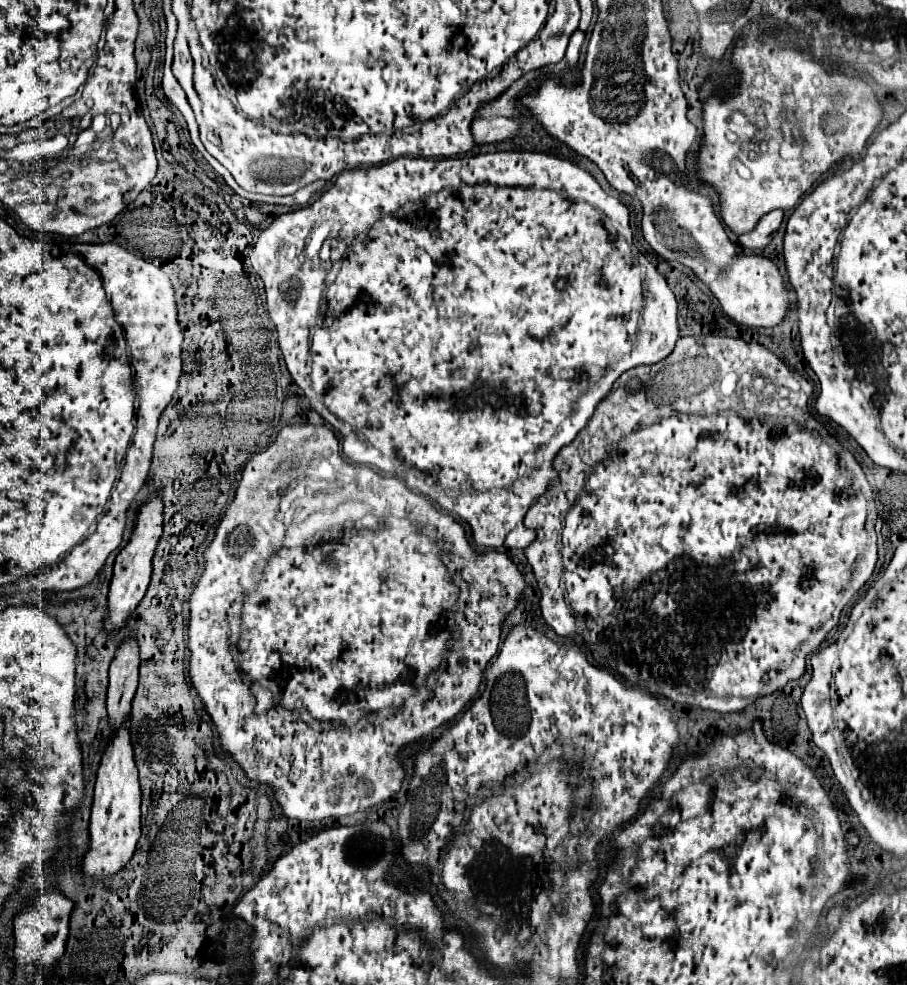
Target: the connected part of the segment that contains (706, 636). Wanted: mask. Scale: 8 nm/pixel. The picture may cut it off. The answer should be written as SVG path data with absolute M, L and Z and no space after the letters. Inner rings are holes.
M713 335L705 337L703 343L697 343L693 337L681 337L677 341L675 351L669 357L665 357L663 361L659 361L655 365L647 365L647 367L637 367L637 369L631 369L631 371L623 373L615 381L611 395L597 407L597 411L591 417L591 421L587 423L587 427L577 435L577 439L573 443L569 443L567 447L563 447L557 453L557 457L555 457L555 469L559 471L557 481L549 487L549 491L545 495L541 495L537 499L537 503L525 515L525 525L533 527L537 531L537 539L525 549L525 557L527 557L527 561L533 567L539 591L541 591L539 605L541 605L541 611L543 611L543 617L545 617L547 625L551 625L553 631L557 635L561 635L561 637L565 637L569 633L579 633L585 639L585 645L589 647L589 651L593 653L593 659L601 667L617 669L621 675L625 675L637 687L647 689L653 695L665 695L671 701L681 703L681 705L713 709L713 711L719 711L719 713L742 711L745 707L751 705L757 697L769 695L769 693L785 687L787 681L791 681L791 679L799 679L805 673L807 658L818 650L826 635L837 627L843 608L859 589L865 585L865 581L871 577L875 561L877 561L877 535L875 535L877 507L875 507L875 501L873 501L873 491L871 491L871 487L869 487L869 483L865 479L863 469L855 461L855 457L835 437L831 437L827 433L827 429L819 421L815 421L811 417L809 407L807 407L807 401L809 401L811 393L813 393L813 387L799 373L791 371L775 353L771 353L763 345L759 345L759 343L745 343L740 338L713 337Z

